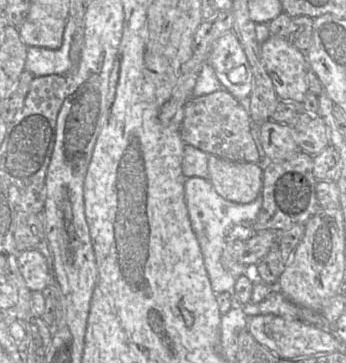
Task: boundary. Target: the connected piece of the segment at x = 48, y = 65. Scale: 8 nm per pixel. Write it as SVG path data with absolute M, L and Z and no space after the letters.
M73 17L67 19L63 33L63 42L59 49L52 50L44 47L29 46L25 62L25 70L36 76L64 75L74 67L71 51L74 45L76 25Z

